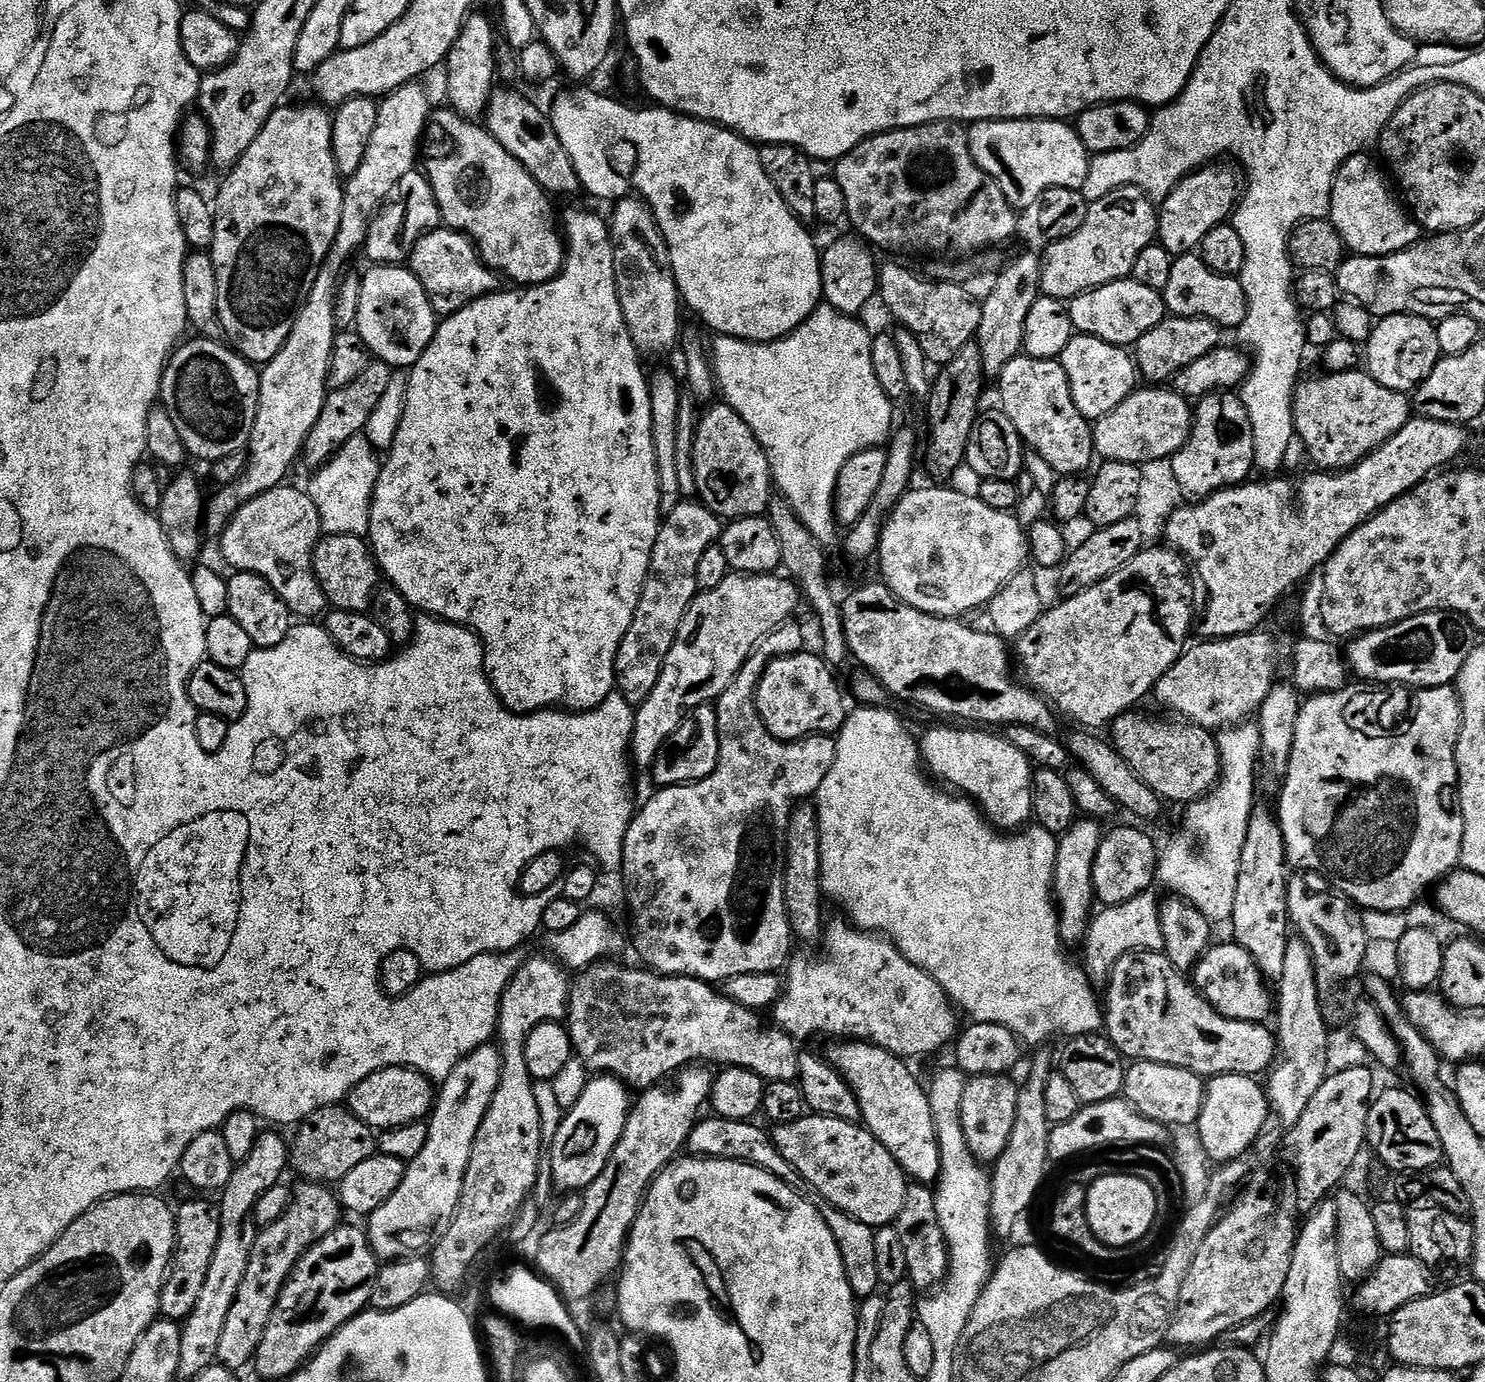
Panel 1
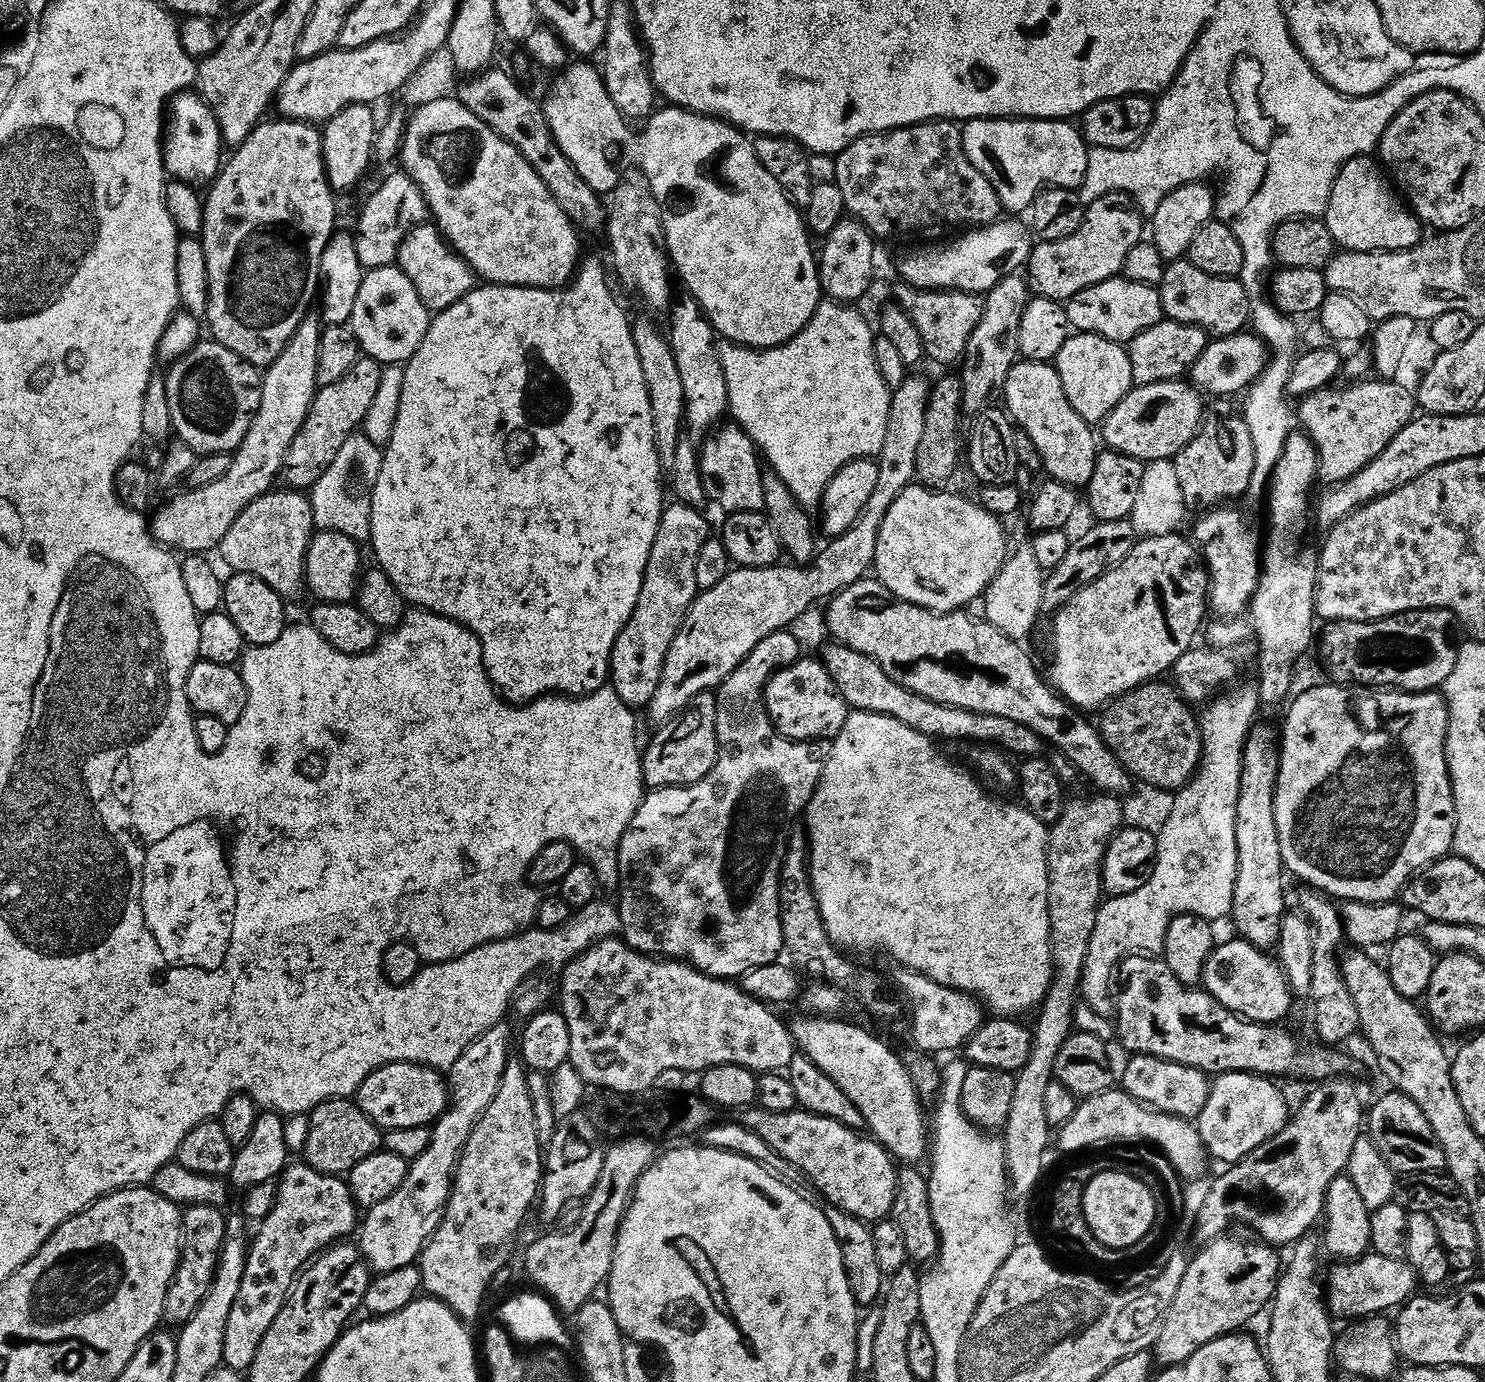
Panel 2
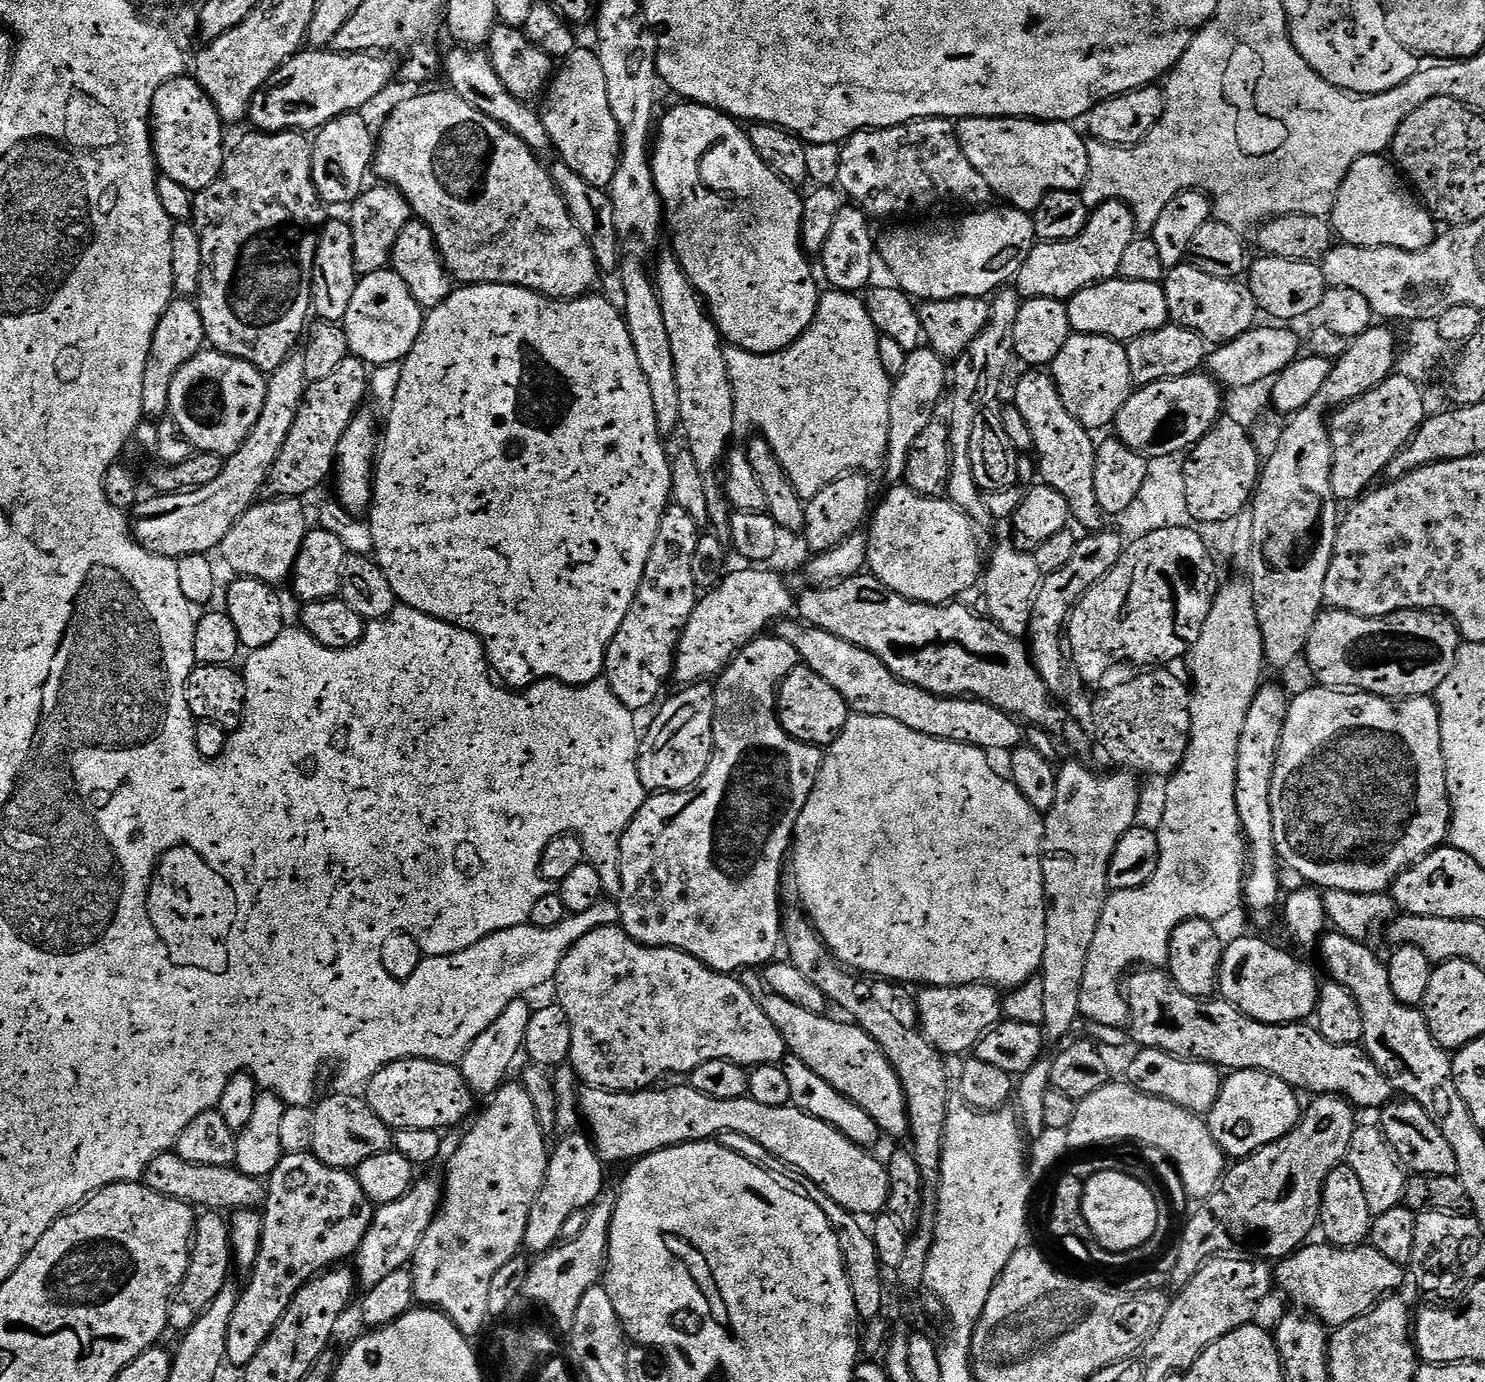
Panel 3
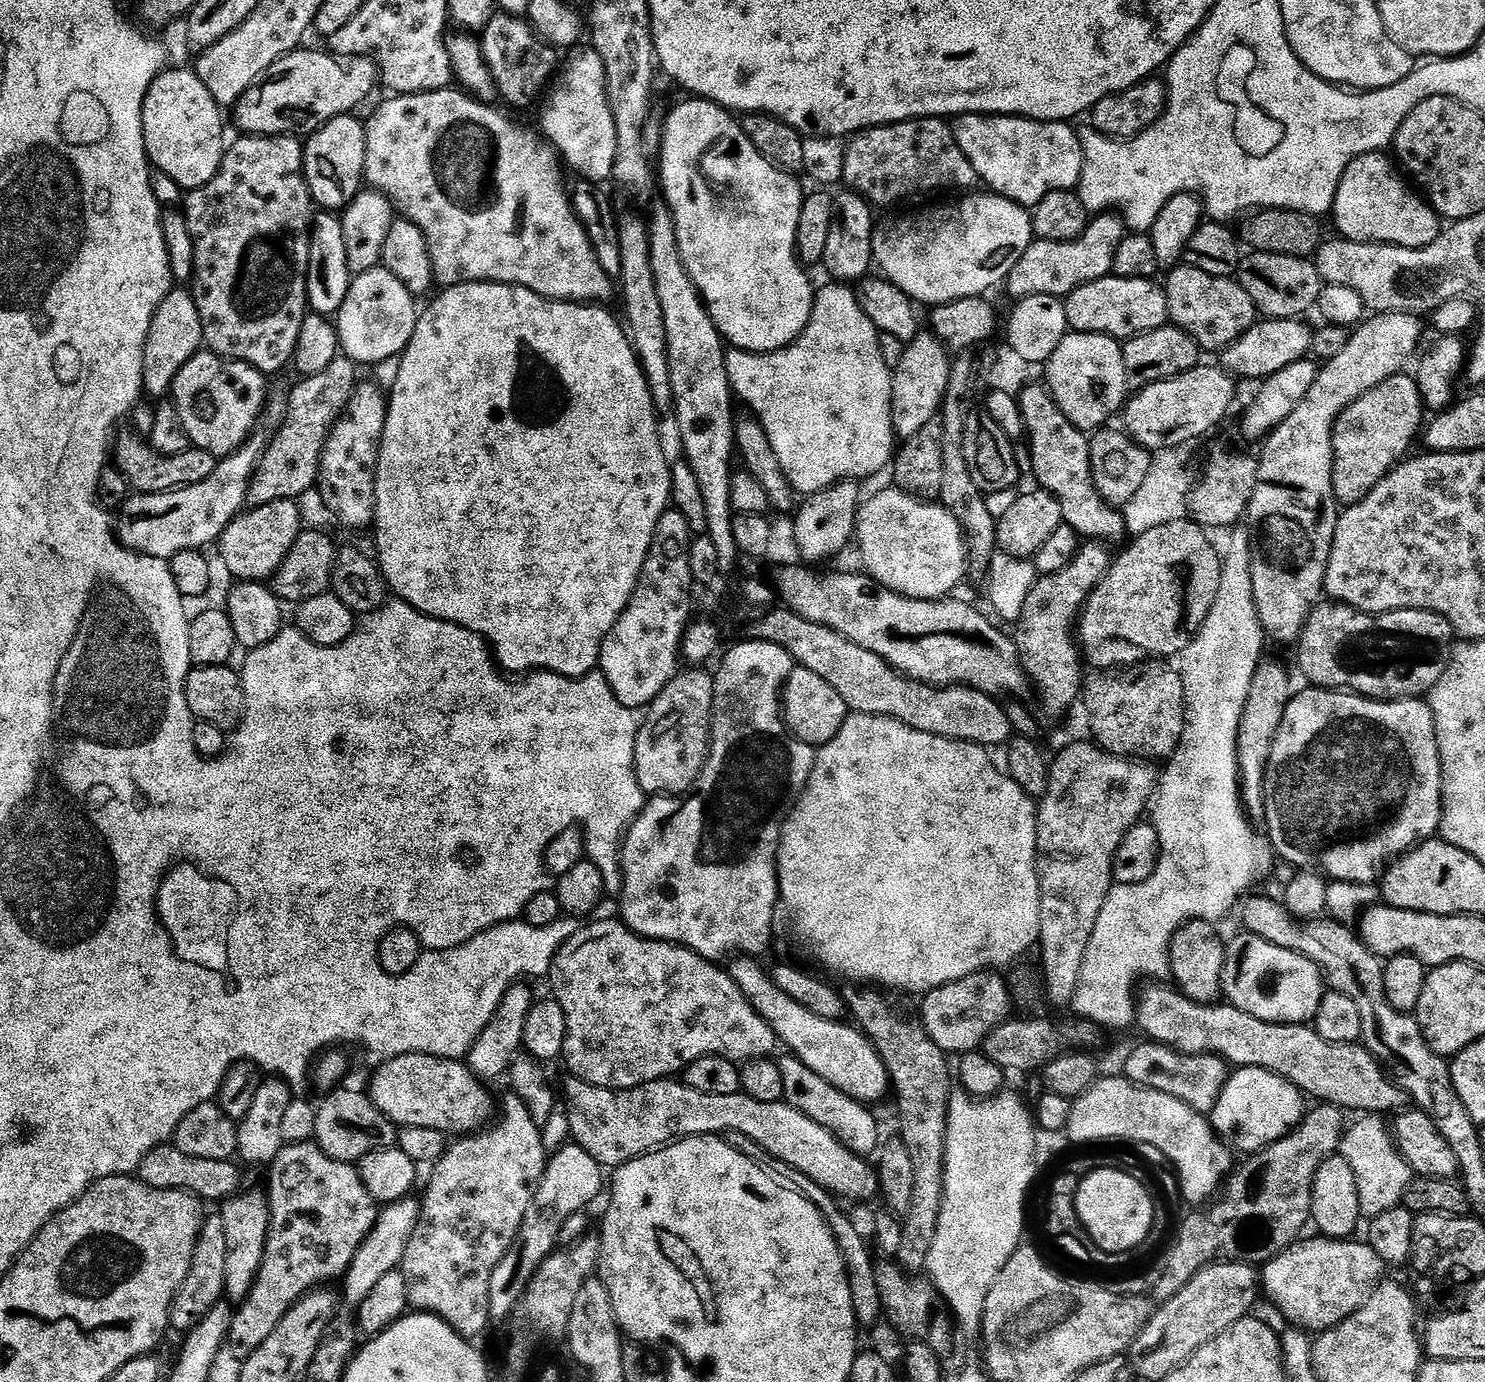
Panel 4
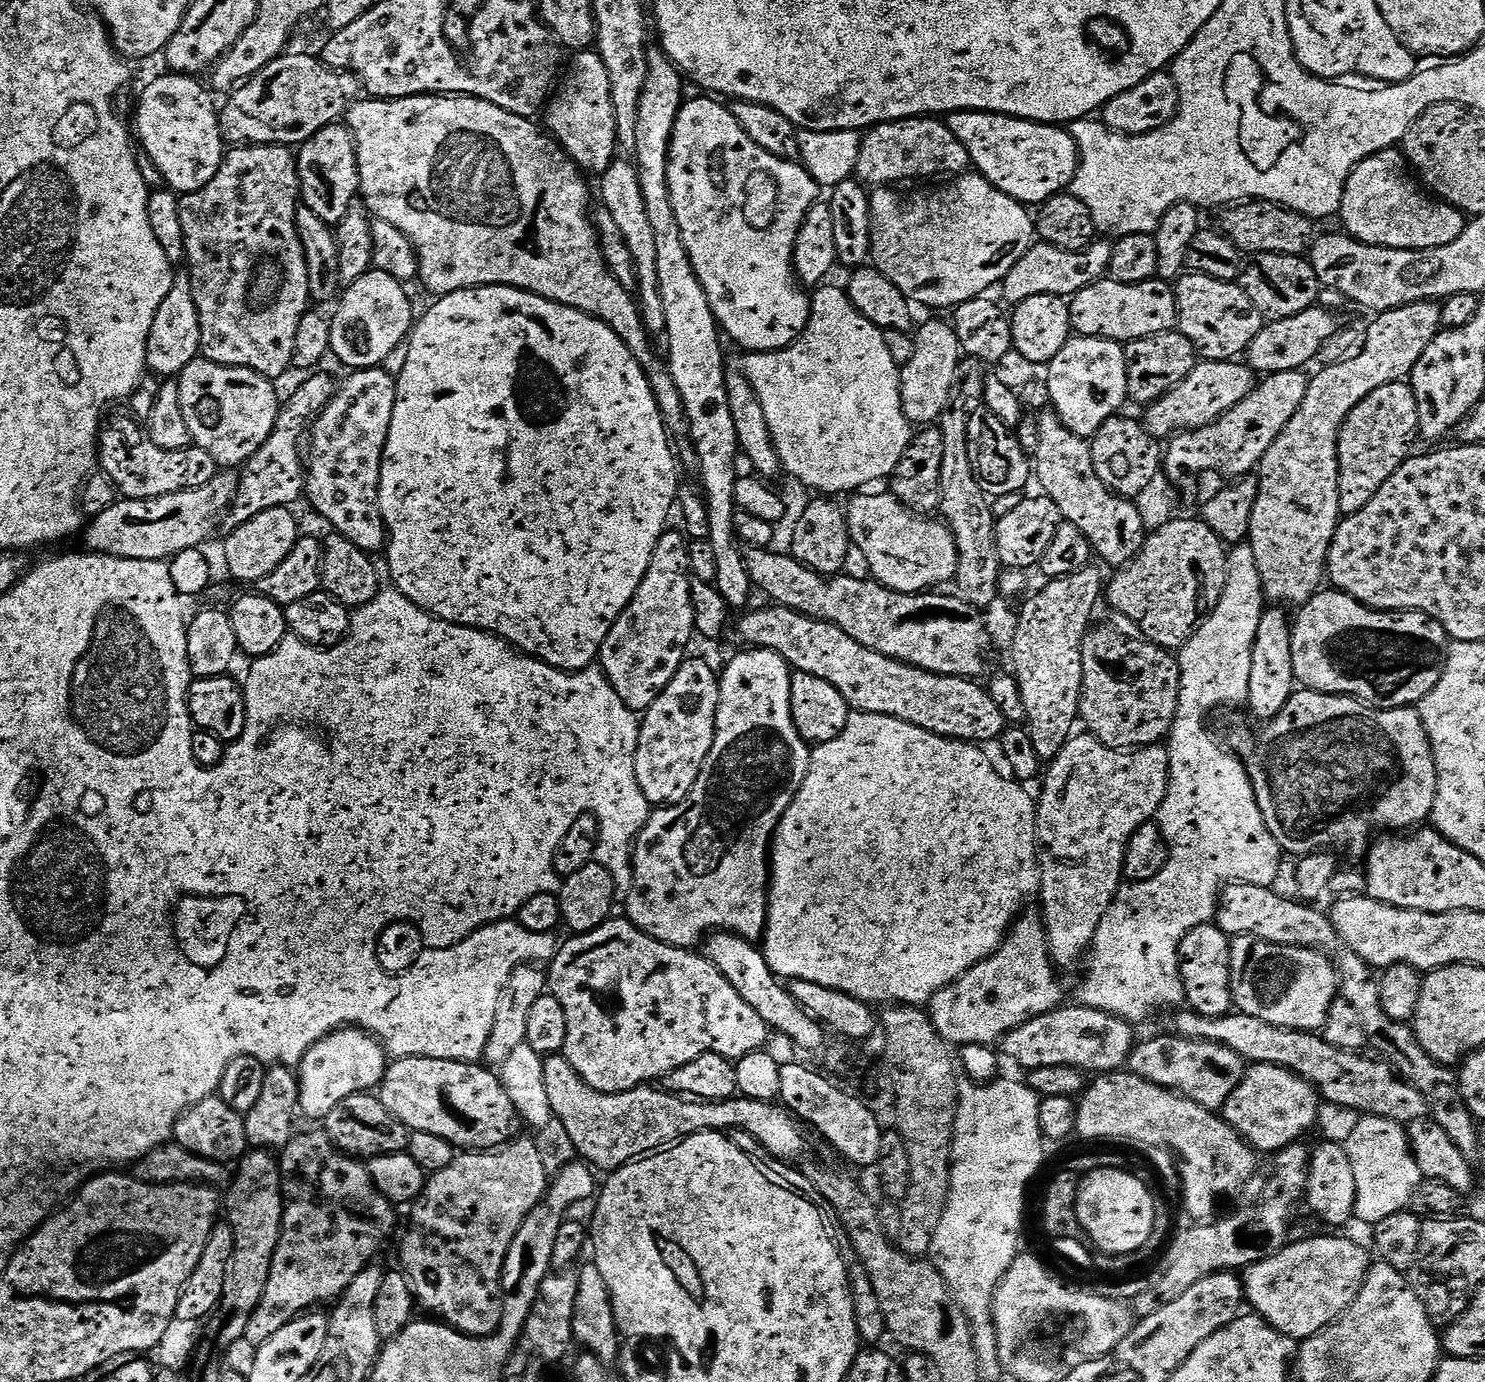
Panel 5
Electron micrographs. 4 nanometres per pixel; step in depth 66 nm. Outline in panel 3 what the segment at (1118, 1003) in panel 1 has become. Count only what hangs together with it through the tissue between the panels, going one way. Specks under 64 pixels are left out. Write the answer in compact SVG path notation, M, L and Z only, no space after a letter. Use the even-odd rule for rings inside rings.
M1147 966L1133 971L1127 977L1126 995L1130 1036L1133 1041L1137 1040L1140 1048L1157 1048L1170 1053L1171 1056L1181 1056L1183 1060L1201 1060L1207 1064L1215 1064L1221 1070L1264 1071L1275 1078L1280 1078L1282 1082L1288 1083L1291 1088L1301 1093L1312 1092L1313 1097L1340 1096L1357 1109L1380 1110L1393 1099L1392 1083L1378 1070L1378 1066L1374 1066L1374 1062L1360 1044L1326 1042L1326 1038L1322 1038L1320 1031L1311 1023L1258 1022L1223 998L1200 999L1184 994L1167 971Z

